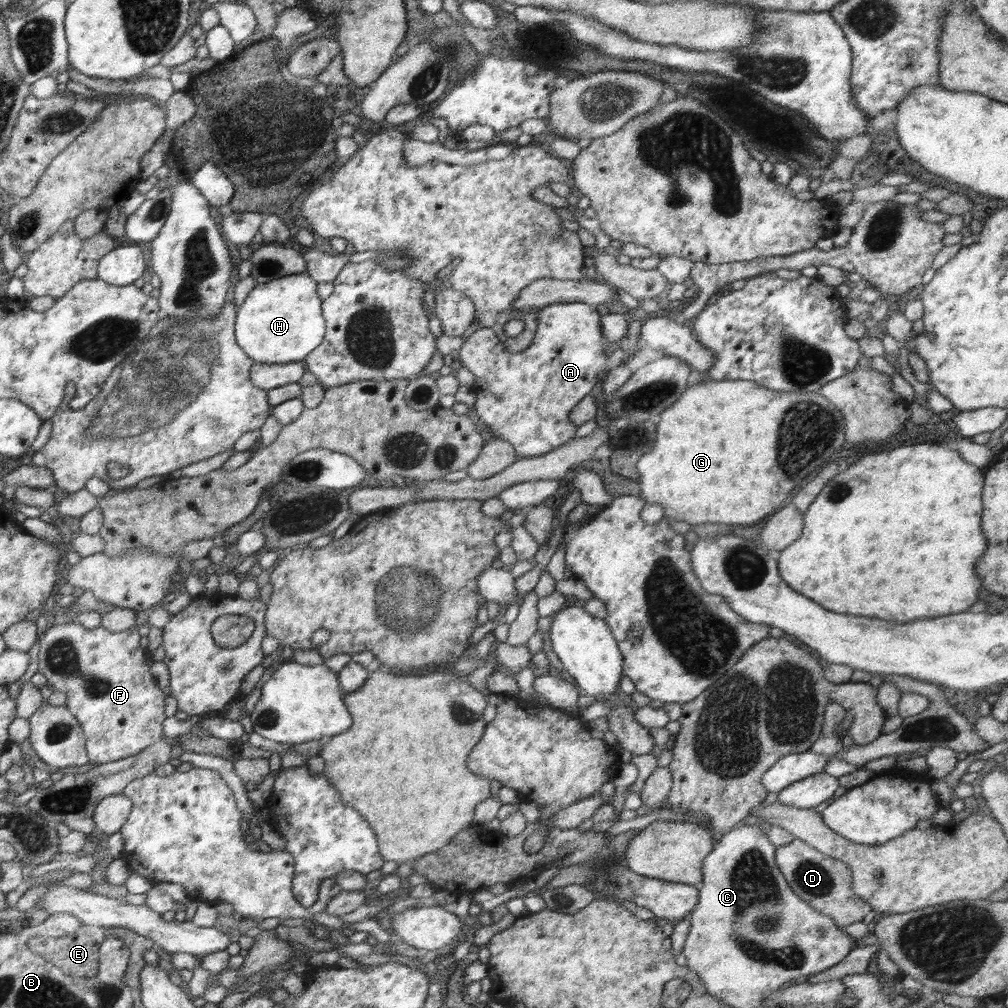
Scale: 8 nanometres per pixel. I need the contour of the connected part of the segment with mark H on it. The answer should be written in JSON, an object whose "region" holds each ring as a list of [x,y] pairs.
{"region":[[[298,273],[256,285],[237,310],[236,339],[238,346],[255,361],[266,364],[298,362],[308,358],[325,338],[324,300],[320,298],[318,284],[306,273]]]}

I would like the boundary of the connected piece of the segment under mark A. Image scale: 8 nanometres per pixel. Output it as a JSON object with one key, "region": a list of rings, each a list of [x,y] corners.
{"region":[[[569,301],[564,303],[553,303],[545,308],[542,308],[538,312],[537,316],[537,329],[533,338],[533,343],[528,349],[522,352],[512,353],[506,349],[504,342],[498,338],[495,330],[488,327],[482,327],[474,331],[468,338],[465,339],[464,344],[460,349],[460,360],[464,366],[471,371],[476,381],[471,387],[467,389],[465,393],[473,393],[476,398],[473,415],[478,418],[482,424],[491,428],[496,437],[502,437],[506,439],[515,448],[519,457],[541,457],[543,454],[550,453],[554,449],[560,448],[565,445],[568,441],[572,440],[575,436],[575,432],[578,429],[577,423],[574,423],[570,419],[572,410],[580,404],[582,398],[594,388],[594,384],[598,384],[600,380],[600,374],[606,372],[606,358],[604,358],[604,327],[600,322],[600,314],[592,308],[588,303],[582,303],[579,301]]]}

